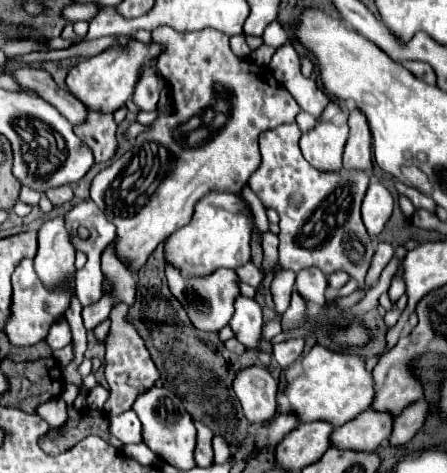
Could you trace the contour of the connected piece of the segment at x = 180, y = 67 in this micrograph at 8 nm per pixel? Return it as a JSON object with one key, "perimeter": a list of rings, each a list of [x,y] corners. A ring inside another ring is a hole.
{"perimeter":[[[158,27],[158,29],[152,31],[152,37],[154,37],[154,41],[158,41],[158,43],[162,45],[162,57],[158,57],[158,73],[166,79],[166,83],[168,83],[170,89],[172,89],[172,99],[174,99],[176,111],[174,111],[174,115],[160,115],[160,117],[152,123],[152,129],[146,131],[146,133],[140,133],[140,135],[136,137],[132,149],[128,149],[120,159],[116,159],[116,161],[110,163],[106,169],[102,169],[102,171],[94,177],[94,181],[92,181],[92,185],[90,185],[90,199],[92,199],[92,201],[106,213],[106,217],[116,225],[116,241],[114,241],[116,257],[118,257],[120,263],[128,265],[132,273],[138,273],[140,267],[146,265],[146,259],[150,257],[150,253],[156,249],[158,243],[164,243],[174,231],[178,231],[178,229],[182,229],[184,225],[190,223],[192,213],[194,213],[194,205],[196,205],[206,193],[210,193],[210,191],[220,191],[220,193],[222,193],[222,191],[232,191],[232,193],[234,193],[234,191],[240,191],[242,185],[250,179],[250,175],[252,175],[252,173],[258,169],[258,165],[260,165],[258,135],[260,135],[262,131],[274,129],[274,127],[278,127],[278,125],[282,125],[282,123],[292,123],[294,117],[296,117],[296,113],[300,111],[300,107],[298,107],[298,103],[292,99],[292,95],[274,79],[274,75],[270,73],[270,67],[266,67],[266,65],[256,65],[256,63],[250,61],[250,59],[240,59],[240,57],[236,57],[236,55],[230,51],[228,37],[226,37],[224,33],[214,31],[214,29],[202,29],[202,31],[192,31],[192,33],[178,33],[176,29],[170,29],[170,27]],[[216,85],[220,85],[220,87],[224,89],[224,93],[226,93],[226,101],[228,101],[226,123],[224,123],[222,127],[214,127],[212,121],[202,121],[204,125],[200,127],[200,131],[188,131],[188,121],[190,121],[192,117],[200,117],[200,119],[202,119],[202,117],[218,103],[218,89],[216,89]]]}

